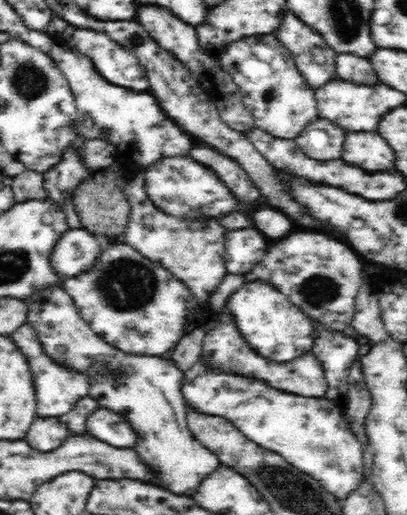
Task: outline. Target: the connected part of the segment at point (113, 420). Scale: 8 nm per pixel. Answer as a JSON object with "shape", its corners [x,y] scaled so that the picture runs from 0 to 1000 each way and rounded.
{"shape":[[[241,792],[211,812],[211,839],[290,870],[329,870],[334,862],[334,843],[324,827],[300,808],[260,792]]]}

